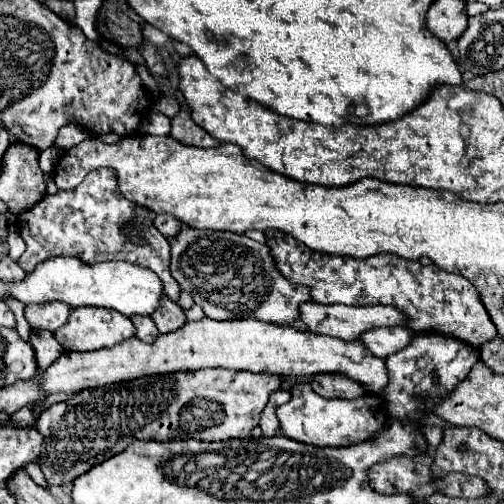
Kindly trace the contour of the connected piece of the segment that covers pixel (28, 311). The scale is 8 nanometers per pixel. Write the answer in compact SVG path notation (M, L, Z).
M64 303L32 304L24 309L24 317L32 329L46 329L54 333L66 323L70 307Z

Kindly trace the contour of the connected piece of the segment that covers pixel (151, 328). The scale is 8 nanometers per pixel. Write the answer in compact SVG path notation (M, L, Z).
M132 317L132 323L136 327L136 337L146 343L152 343L160 335L150 317Z

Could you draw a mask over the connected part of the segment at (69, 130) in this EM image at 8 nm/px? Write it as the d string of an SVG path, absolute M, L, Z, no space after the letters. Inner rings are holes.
M64 125L64 127L60 129L56 141L54 141L54 147L56 147L56 149L62 149L62 151L68 151L68 149L72 149L74 145L82 143L86 137L88 137L86 129L80 129L78 125Z

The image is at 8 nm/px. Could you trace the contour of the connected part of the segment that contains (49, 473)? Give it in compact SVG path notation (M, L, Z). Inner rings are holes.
M214 367L84 389L68 401L48 407L34 423L44 435L40 469L50 485L70 485L78 475L122 453L138 439L226 441L252 437L262 409L278 389L282 389L282 377Z

